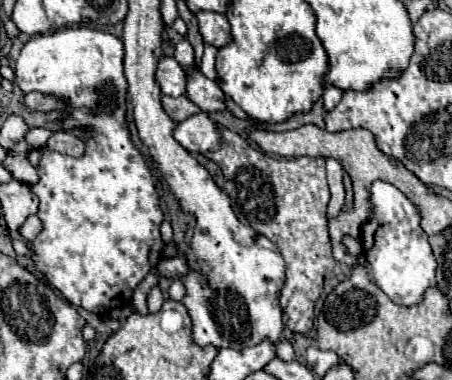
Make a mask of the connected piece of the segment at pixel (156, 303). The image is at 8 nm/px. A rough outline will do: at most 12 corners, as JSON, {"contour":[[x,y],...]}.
{"contour":[[158,286],[148,294],[148,310],[158,312],[164,296]]}

